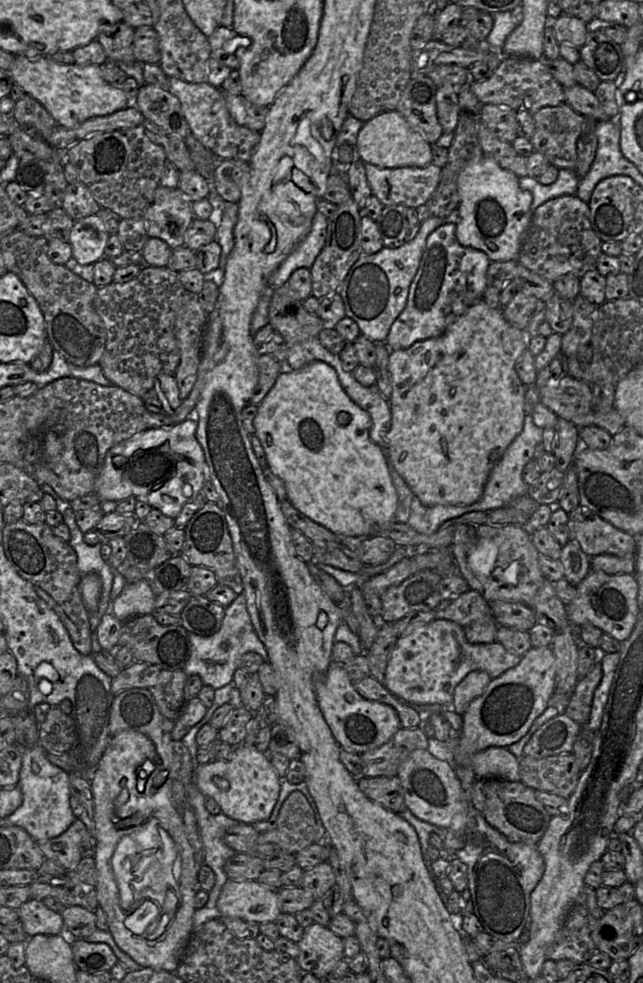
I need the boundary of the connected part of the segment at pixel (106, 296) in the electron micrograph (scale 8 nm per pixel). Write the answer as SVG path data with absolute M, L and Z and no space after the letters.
M143 266L138 276L125 283L111 282L97 288L93 307L106 329L106 346L98 363L104 376L115 386L140 398L153 389L157 375L174 376L180 362L180 351L174 334L174 322L179 310L193 298L185 289L175 270L166 267Z

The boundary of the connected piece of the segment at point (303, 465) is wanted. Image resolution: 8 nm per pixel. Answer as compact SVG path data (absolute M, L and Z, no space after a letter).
M313 361L300 369L292 370L288 373L281 372L271 390L258 405L253 425L256 429L255 435L260 440L266 454L267 464L270 470L284 482L290 502L303 515L336 535L356 538L367 538L375 535L381 526L395 521L398 494L387 468L384 449L374 443L370 438L372 419L367 411L351 400L341 386L338 375L332 366L322 361Z

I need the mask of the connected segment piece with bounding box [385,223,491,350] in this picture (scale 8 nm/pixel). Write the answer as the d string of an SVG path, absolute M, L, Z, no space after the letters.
M445 223L427 238L417 273L410 285L405 308L385 340L390 350L409 348L415 342L439 336L471 305L483 299L491 260L480 250L464 247L456 239L456 224Z

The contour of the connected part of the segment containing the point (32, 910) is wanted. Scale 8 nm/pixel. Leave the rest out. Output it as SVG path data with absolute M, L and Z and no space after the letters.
M29 899L18 909L27 936L60 935L65 931L61 913L49 909L42 900Z

